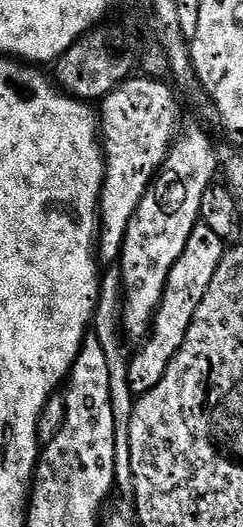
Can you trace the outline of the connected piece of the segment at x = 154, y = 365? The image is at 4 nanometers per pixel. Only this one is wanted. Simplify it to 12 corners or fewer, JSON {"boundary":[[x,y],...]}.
{"boundary":[[198,222],[171,266],[153,330],[129,360],[139,398],[159,386],[219,270],[225,241]]}

